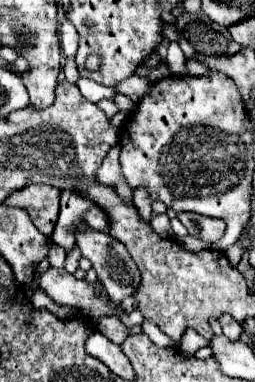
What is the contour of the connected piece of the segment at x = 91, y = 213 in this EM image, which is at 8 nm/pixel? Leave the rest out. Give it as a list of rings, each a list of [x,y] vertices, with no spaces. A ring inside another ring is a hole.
[[[62,191],[60,217],[52,233],[52,243],[60,245],[64,251],[72,251],[76,247],[76,231],[80,223],[96,231],[108,231],[108,215],[104,215],[98,205],[90,203],[78,193]]]

